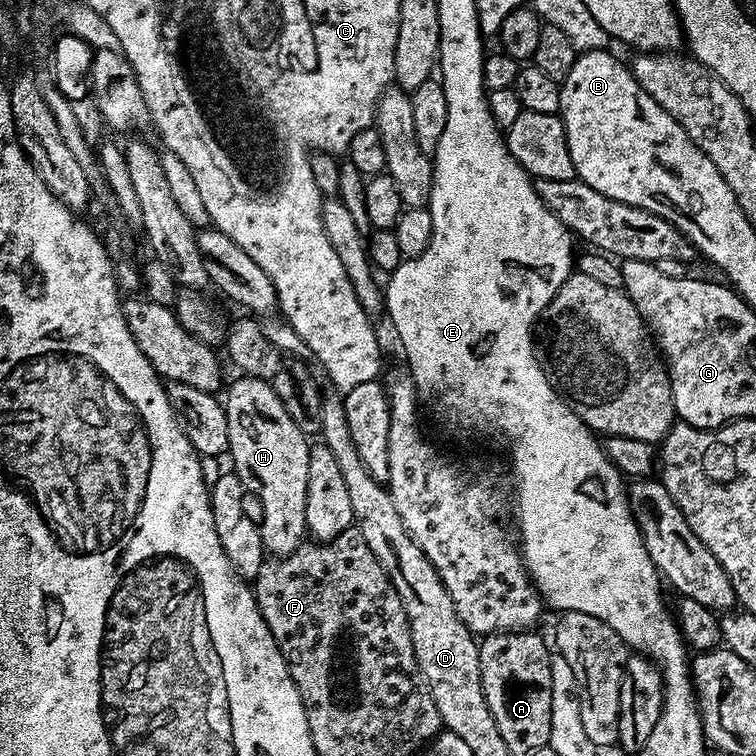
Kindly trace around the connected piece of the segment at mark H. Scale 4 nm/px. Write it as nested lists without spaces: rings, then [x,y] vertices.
[[[238,376],[230,386],[224,405],[227,410],[227,426],[230,442],[227,455],[232,456],[231,471],[242,482],[245,493],[256,495],[260,503],[260,512],[264,520],[259,521],[260,536],[264,539],[265,553],[273,557],[289,556],[305,539],[306,529],[306,482],[307,458],[310,447],[309,437],[300,428],[300,424],[290,418],[278,394],[269,381],[253,376]]]

